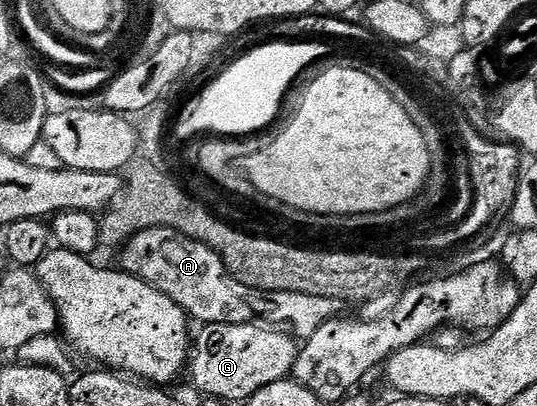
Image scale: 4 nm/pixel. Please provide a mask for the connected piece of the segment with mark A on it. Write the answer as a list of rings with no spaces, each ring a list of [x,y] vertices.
[[[159,226],[138,232],[129,242],[124,243],[119,251],[119,269],[125,274],[134,274],[142,281],[150,283],[154,288],[161,290],[174,304],[183,308],[189,319],[200,321],[200,324],[213,326],[229,326],[230,324],[246,324],[247,322],[259,323],[263,320],[273,328],[290,328],[297,339],[303,340],[314,336],[322,324],[331,318],[337,317],[337,299],[326,296],[306,296],[306,292],[264,292],[255,290],[239,282],[226,268],[226,264],[206,244],[198,244],[198,240],[190,240],[190,236],[180,234],[174,228]]]

